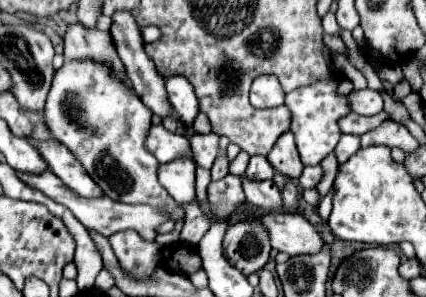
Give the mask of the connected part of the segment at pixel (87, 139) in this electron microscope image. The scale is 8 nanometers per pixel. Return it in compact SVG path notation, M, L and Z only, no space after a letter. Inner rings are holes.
M68 60L64 66L54 74L52 88L46 100L46 122L50 132L80 160L80 164L86 168L86 172L92 176L92 180L102 188L102 192L124 204L150 204L150 206L160 206L168 214L172 222L184 220L184 210L174 202L174 198L160 186L156 170L158 170L158 160L146 150L144 140L146 132L150 126L152 112L142 104L142 100L132 92L132 88L124 86L120 80L116 80L110 70L102 64L96 64L92 60Z

